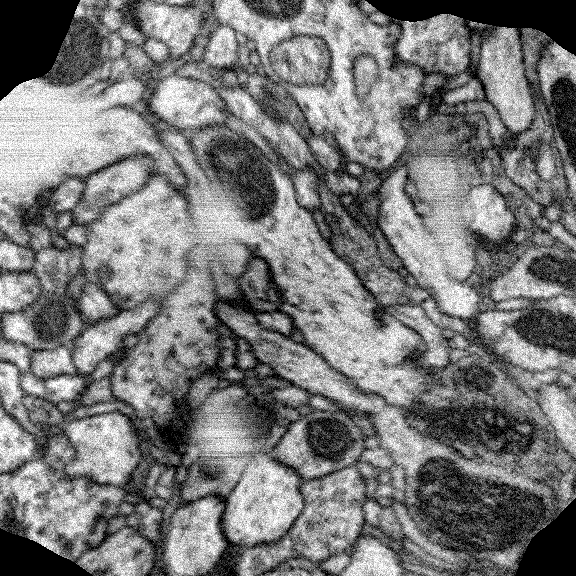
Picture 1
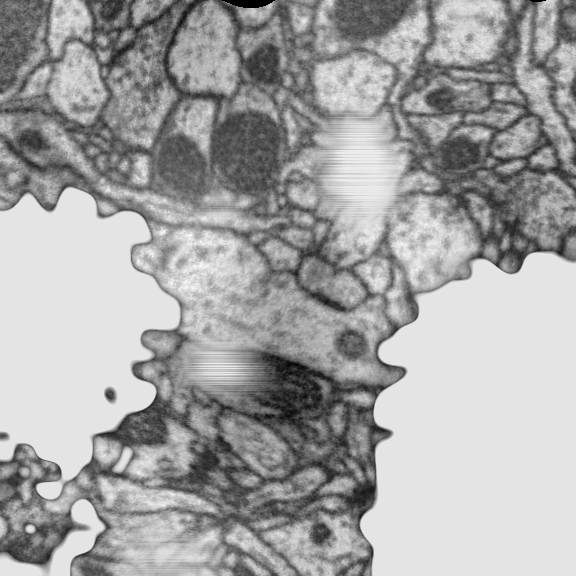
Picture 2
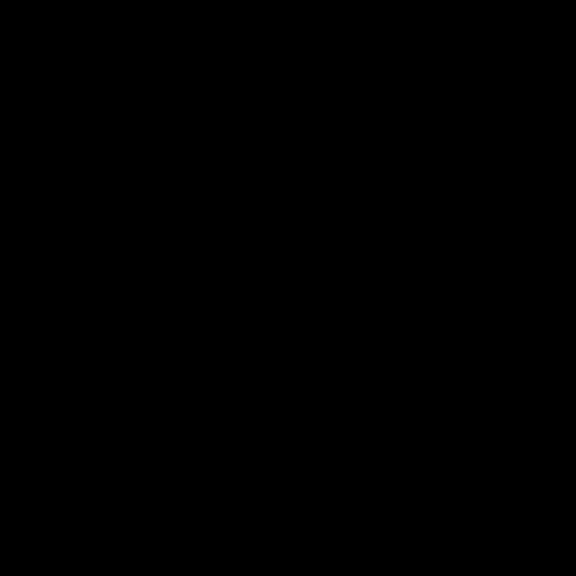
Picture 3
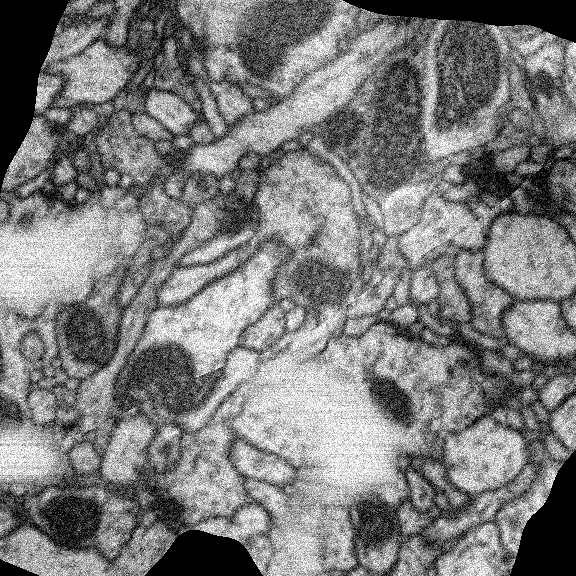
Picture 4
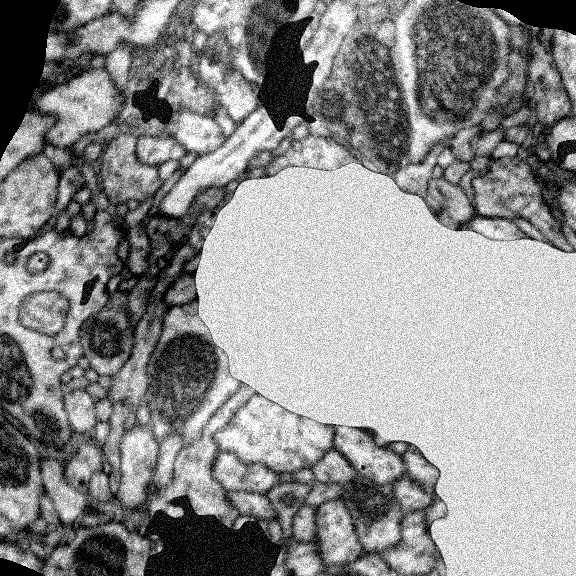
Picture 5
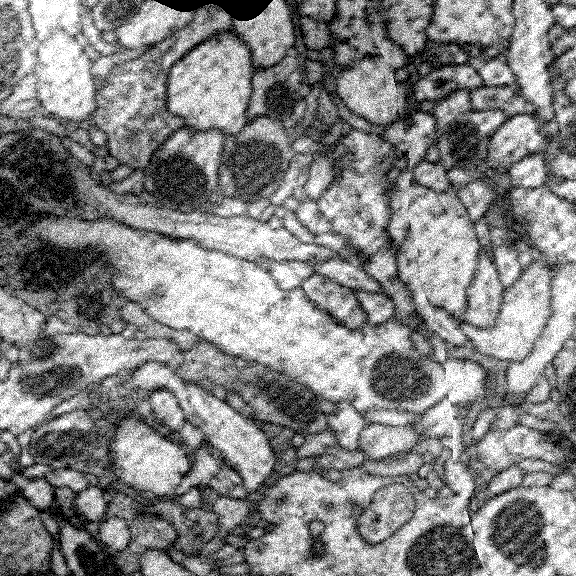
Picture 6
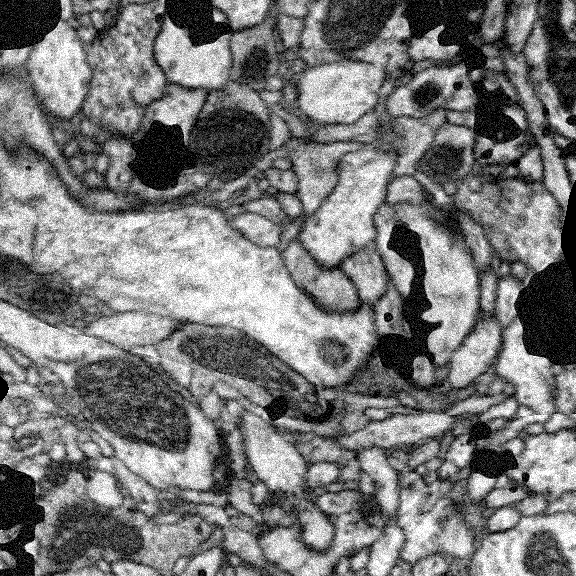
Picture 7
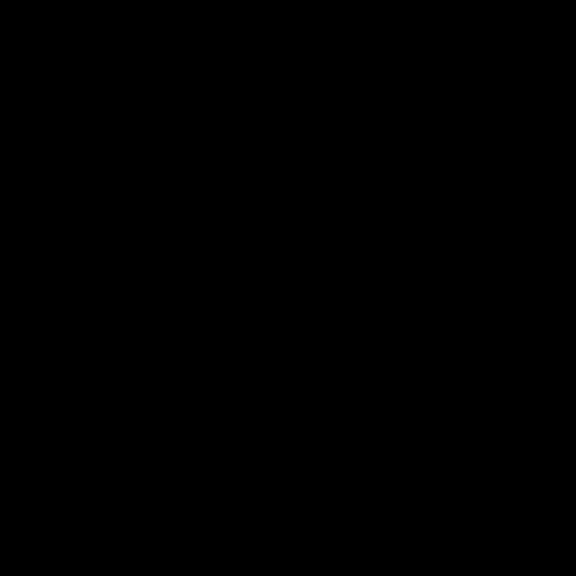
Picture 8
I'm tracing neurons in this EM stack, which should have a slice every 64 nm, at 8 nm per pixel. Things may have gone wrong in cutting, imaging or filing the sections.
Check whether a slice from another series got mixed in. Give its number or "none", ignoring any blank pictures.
none

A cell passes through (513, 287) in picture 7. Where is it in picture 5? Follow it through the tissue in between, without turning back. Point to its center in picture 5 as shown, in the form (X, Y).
(255, 505)

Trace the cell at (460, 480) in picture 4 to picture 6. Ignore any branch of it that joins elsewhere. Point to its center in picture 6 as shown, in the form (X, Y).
(372, 88)

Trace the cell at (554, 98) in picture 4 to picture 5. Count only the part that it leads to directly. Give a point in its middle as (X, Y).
(552, 102)

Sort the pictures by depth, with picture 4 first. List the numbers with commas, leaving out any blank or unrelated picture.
4, 5, 1, 6, 2, 7

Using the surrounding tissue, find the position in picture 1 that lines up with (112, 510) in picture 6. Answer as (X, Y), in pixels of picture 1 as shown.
(540, 187)

